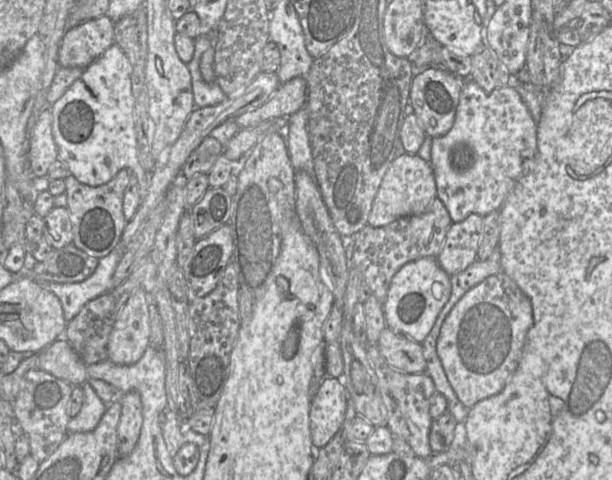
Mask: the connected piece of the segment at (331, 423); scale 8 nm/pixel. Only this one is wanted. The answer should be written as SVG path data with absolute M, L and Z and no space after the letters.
M325 377L311 402L309 425L312 445L324 447L339 429L346 412L346 388L335 377Z

